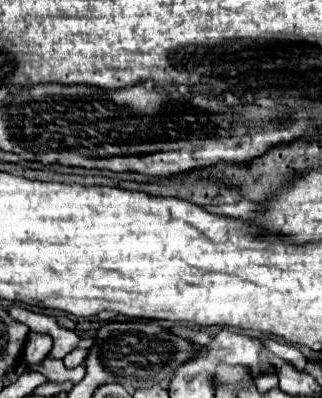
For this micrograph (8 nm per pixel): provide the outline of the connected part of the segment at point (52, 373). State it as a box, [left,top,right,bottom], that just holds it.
[29,358,85,382]

